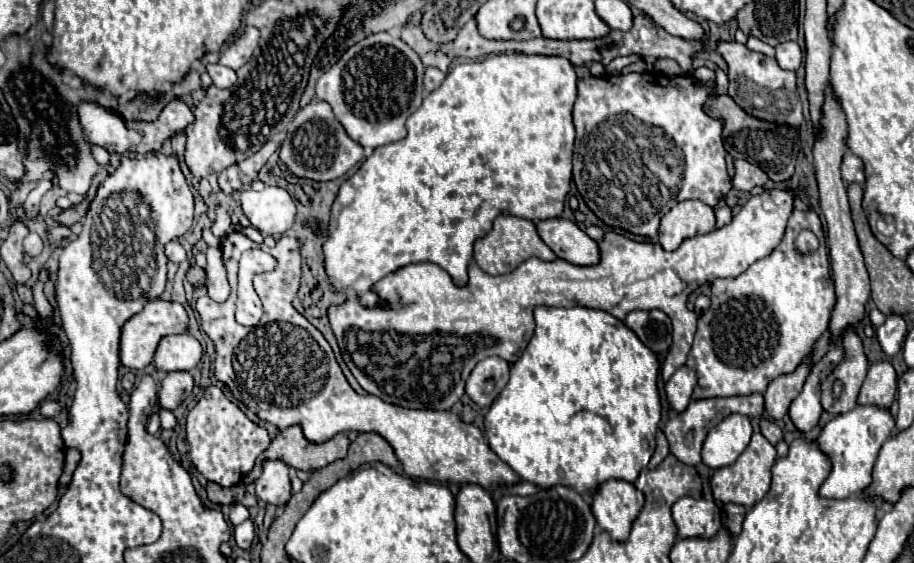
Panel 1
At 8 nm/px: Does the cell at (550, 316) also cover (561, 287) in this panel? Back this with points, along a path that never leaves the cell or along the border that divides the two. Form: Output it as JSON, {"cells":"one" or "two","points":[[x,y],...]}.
{"cells":"two","points":[[525,347],[528,346],[535,333],[533,312],[537,306],[561,308],[584,306],[596,309]]}

